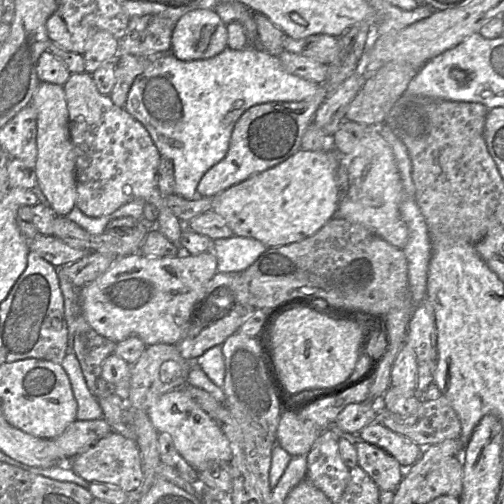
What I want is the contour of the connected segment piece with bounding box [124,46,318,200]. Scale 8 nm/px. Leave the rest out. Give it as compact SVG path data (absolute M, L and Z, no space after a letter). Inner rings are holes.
M247 46L242 50L232 50L227 47L221 53L210 59L194 60L194 61L181 61L177 59L171 52L169 52L166 53L163 57L161 57L159 60L157 60L142 74L136 77L129 90L124 109L146 128L146 130L150 134L152 141L157 147L161 157L167 158L173 162L174 178L175 178L175 189L173 195L181 196L186 200L194 200L198 198L204 198L199 196L199 194L197 193L197 186L200 183L204 174L226 156L233 128L238 119L242 116L242 114L245 111L247 111L249 108L255 105L269 102L304 101L312 97L315 94L317 88L318 84L288 73L283 67L283 65L280 63L278 57L272 56L268 54L266 51L253 46Z

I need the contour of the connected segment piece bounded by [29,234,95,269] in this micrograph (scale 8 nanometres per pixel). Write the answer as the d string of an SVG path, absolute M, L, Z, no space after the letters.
M38 234L29 241L30 252L52 264L57 269L75 263L93 251L73 248L54 236Z

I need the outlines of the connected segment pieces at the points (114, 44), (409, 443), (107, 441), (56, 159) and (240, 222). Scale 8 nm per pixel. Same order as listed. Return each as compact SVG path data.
M97 30L91 39L91 43L85 53L84 69L88 74L95 72L101 65L109 61L115 61L119 53L120 41L105 30Z
M379 421L365 426L358 438L387 451L404 469L415 464L424 450L411 439L390 430Z
M111 431L94 445L72 458L66 465L89 483L106 483L126 493L137 490L143 480L140 452L136 441L115 431Z
M40 82L30 103L37 113L37 160L38 185L47 205L59 217L66 217L76 206L75 148L70 137L69 113L64 88L61 85Z
M329 144L317 152L298 150L282 163L216 195L211 211L226 221L235 236L256 239L268 248L300 242L336 215L342 197L338 179L340 157L343 156Z

